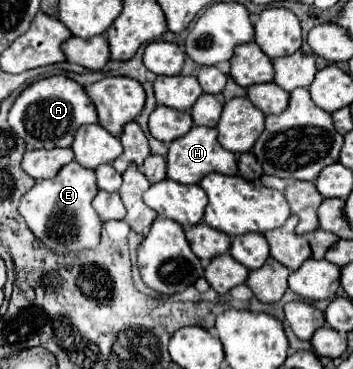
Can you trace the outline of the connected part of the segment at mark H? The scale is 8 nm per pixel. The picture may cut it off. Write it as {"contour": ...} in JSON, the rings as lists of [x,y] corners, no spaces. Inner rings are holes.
{"contour":[[[194,125],[184,137],[176,139],[170,143],[168,149],[168,177],[176,183],[184,183],[184,185],[192,185],[192,183],[200,183],[200,179],[208,173],[224,173],[224,175],[236,175],[238,173],[238,161],[236,155],[226,151],[218,139],[216,139],[216,129],[210,127],[198,127]]]}

